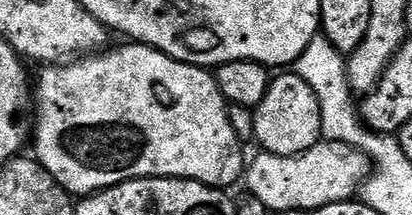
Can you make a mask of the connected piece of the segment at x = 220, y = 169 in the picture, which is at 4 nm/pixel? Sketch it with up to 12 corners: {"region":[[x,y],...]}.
{"region":[[131,42],[32,87],[55,184],[239,178],[211,72]]}

